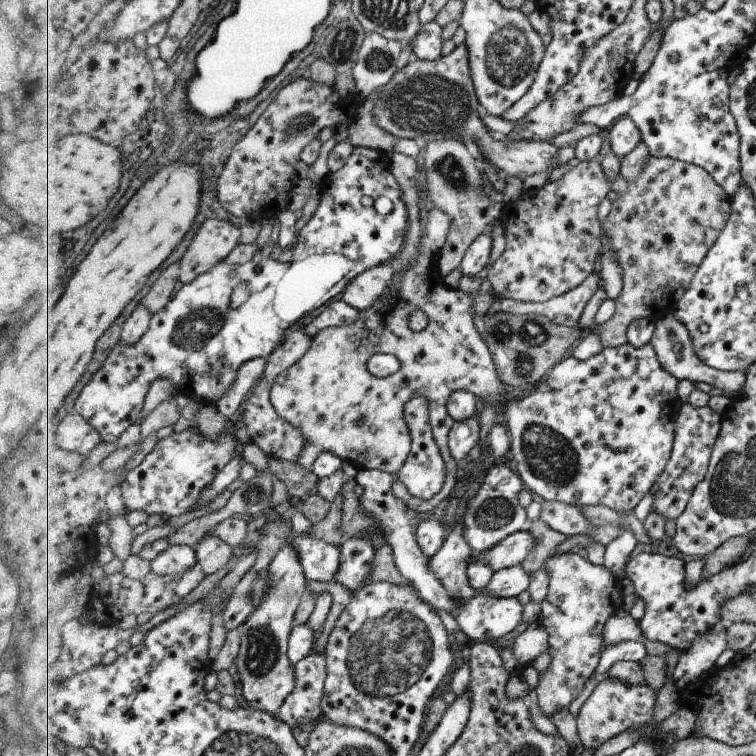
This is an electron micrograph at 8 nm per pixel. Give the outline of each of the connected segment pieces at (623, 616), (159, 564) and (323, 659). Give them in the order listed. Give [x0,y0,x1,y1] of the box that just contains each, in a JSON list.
[[604,610,643,648],[151,545,198,576],[274,650,328,728]]

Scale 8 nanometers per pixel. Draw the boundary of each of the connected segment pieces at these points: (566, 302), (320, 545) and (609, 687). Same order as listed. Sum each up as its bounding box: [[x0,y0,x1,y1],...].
[[487,271,602,328],[288,536,341,582],[578,678,659,749]]

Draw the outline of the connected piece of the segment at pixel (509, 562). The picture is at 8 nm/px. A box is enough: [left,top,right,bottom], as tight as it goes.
[469,531,535,572]

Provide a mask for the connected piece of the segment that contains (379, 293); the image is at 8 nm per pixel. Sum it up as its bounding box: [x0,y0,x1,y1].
[342,265,394,310]

